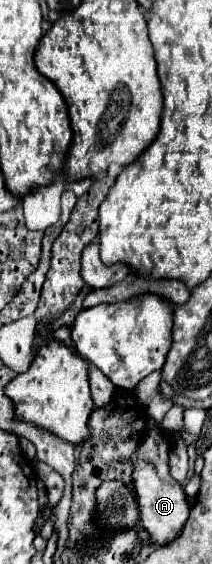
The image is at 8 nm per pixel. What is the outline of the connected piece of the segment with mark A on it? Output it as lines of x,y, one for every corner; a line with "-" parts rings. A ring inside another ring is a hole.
153,429
141,441
139,449
133,455
133,489
139,503
139,521
149,533
149,541
157,547
169,545
181,535
181,529
189,517
189,503
183,493
183,487
169,475
169,451
171,443
161,429

